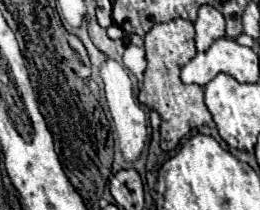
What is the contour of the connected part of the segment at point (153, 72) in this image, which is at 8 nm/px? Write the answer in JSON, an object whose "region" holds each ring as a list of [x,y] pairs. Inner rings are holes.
{"region":[[[176,18],[166,24],[156,24],[146,36],[144,36],[144,48],[146,48],[146,60],[148,68],[144,72],[144,86],[138,94],[138,100],[146,104],[150,110],[156,110],[162,118],[160,124],[160,136],[162,136],[162,150],[172,152],[180,140],[188,134],[192,134],[196,128],[206,126],[212,116],[204,104],[204,90],[200,86],[188,86],[180,80],[180,70],[194,58],[196,46],[194,46],[194,24],[190,20]]]}

